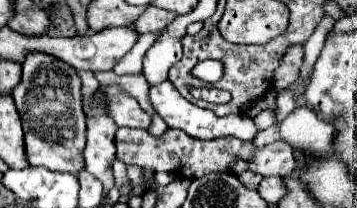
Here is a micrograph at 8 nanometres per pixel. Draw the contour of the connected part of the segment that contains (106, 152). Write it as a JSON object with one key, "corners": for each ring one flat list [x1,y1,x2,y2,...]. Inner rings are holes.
{"corners":[[98,90,88,104,84,104,84,112,88,116,88,140,84,148,84,164,90,174,94,174,106,190,112,188,112,160,116,158,114,148,114,132,118,126,106,118,102,110,102,90]]}

